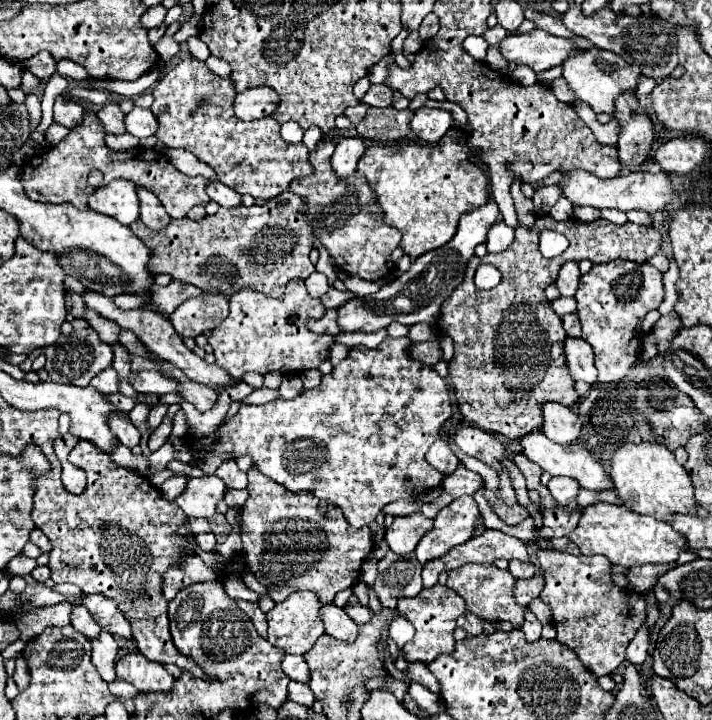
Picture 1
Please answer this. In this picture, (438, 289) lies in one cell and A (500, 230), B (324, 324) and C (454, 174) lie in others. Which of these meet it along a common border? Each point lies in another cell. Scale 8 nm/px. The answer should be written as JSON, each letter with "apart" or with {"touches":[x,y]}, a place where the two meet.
{"A":{"touches":[489,229]},"B":{"touches":[336,321]},"C":{"touches":[455,231]}}

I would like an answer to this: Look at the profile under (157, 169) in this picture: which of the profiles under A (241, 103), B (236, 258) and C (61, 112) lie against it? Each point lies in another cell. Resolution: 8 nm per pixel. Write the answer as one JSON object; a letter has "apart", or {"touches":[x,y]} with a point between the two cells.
{"A":"apart","B":{"touches":[179,217]},"C":{"touches":[79,121]}}

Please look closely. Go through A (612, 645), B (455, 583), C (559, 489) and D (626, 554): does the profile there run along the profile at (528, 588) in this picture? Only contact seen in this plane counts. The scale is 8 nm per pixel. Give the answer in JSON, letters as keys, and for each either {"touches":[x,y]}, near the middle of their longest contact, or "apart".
{"A":{"touches":[543,580]},"B":{"touches":[514,598]},"C":"apart","D":"apart"}

